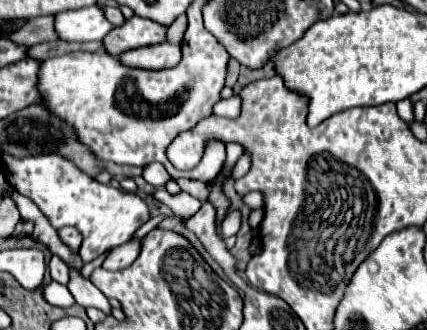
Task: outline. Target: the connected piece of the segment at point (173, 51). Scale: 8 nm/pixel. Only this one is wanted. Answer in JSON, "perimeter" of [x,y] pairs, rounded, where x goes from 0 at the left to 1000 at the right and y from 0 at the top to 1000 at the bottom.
{"perimeter":[[[361,133],[319,152],[300,152],[281,164],[281,194],[300,206],[333,206],[333,212],[389,212],[422,188],[422,139],[417,133]]]}

